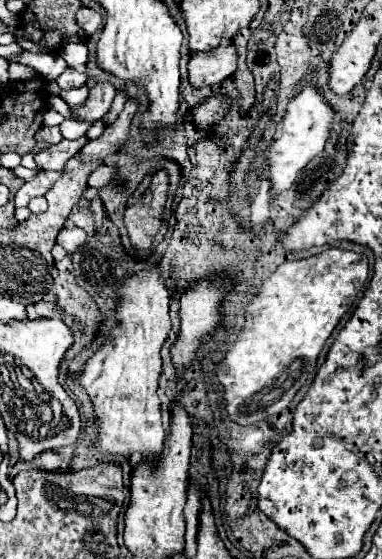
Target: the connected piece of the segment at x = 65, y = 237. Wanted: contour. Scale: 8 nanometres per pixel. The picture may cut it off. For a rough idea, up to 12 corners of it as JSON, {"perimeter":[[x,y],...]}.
{"perimeter":[[61,229],[57,243],[73,253],[87,243],[83,229]]}

